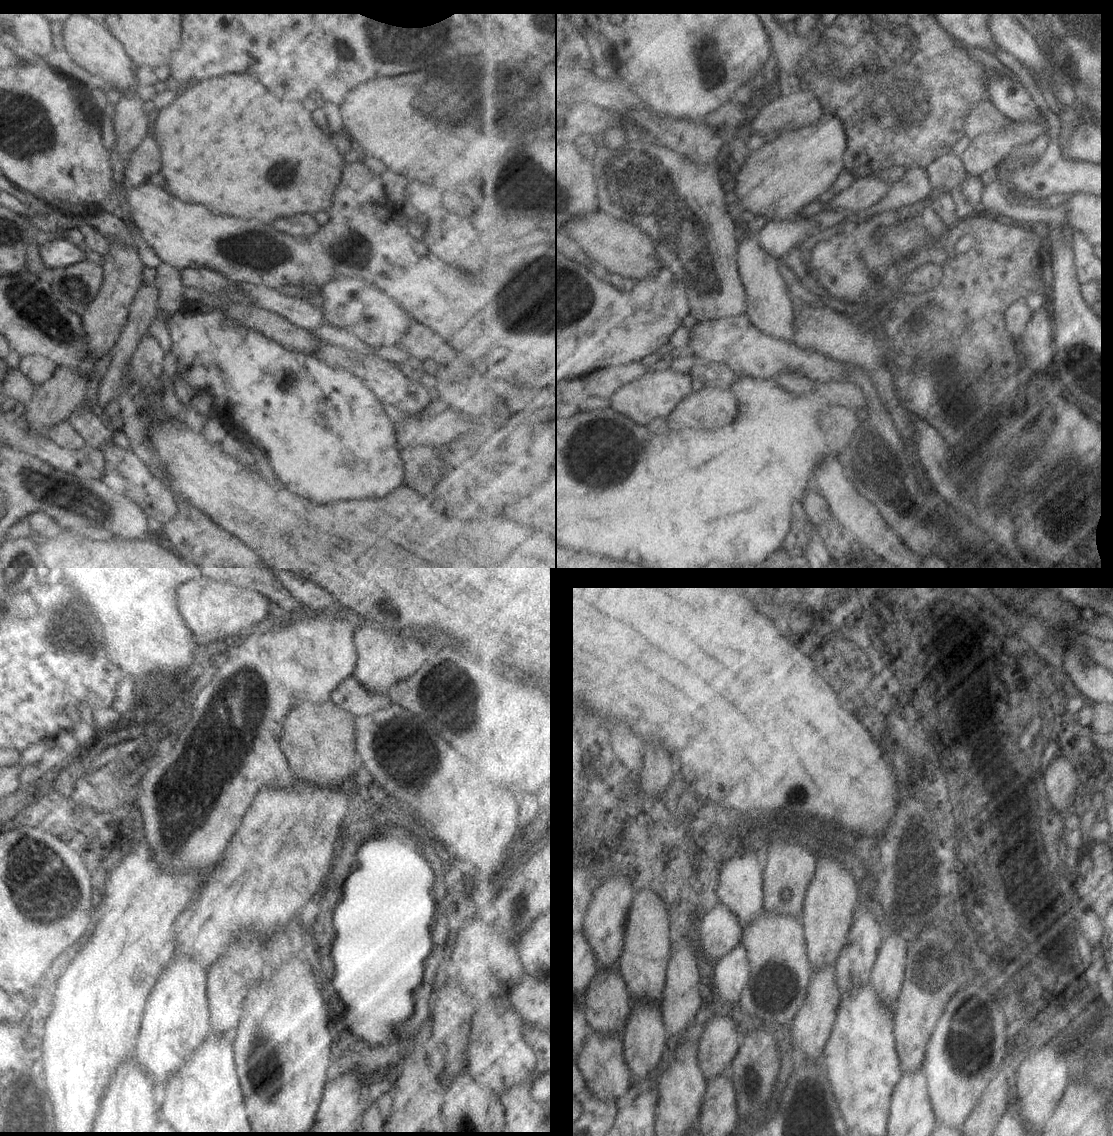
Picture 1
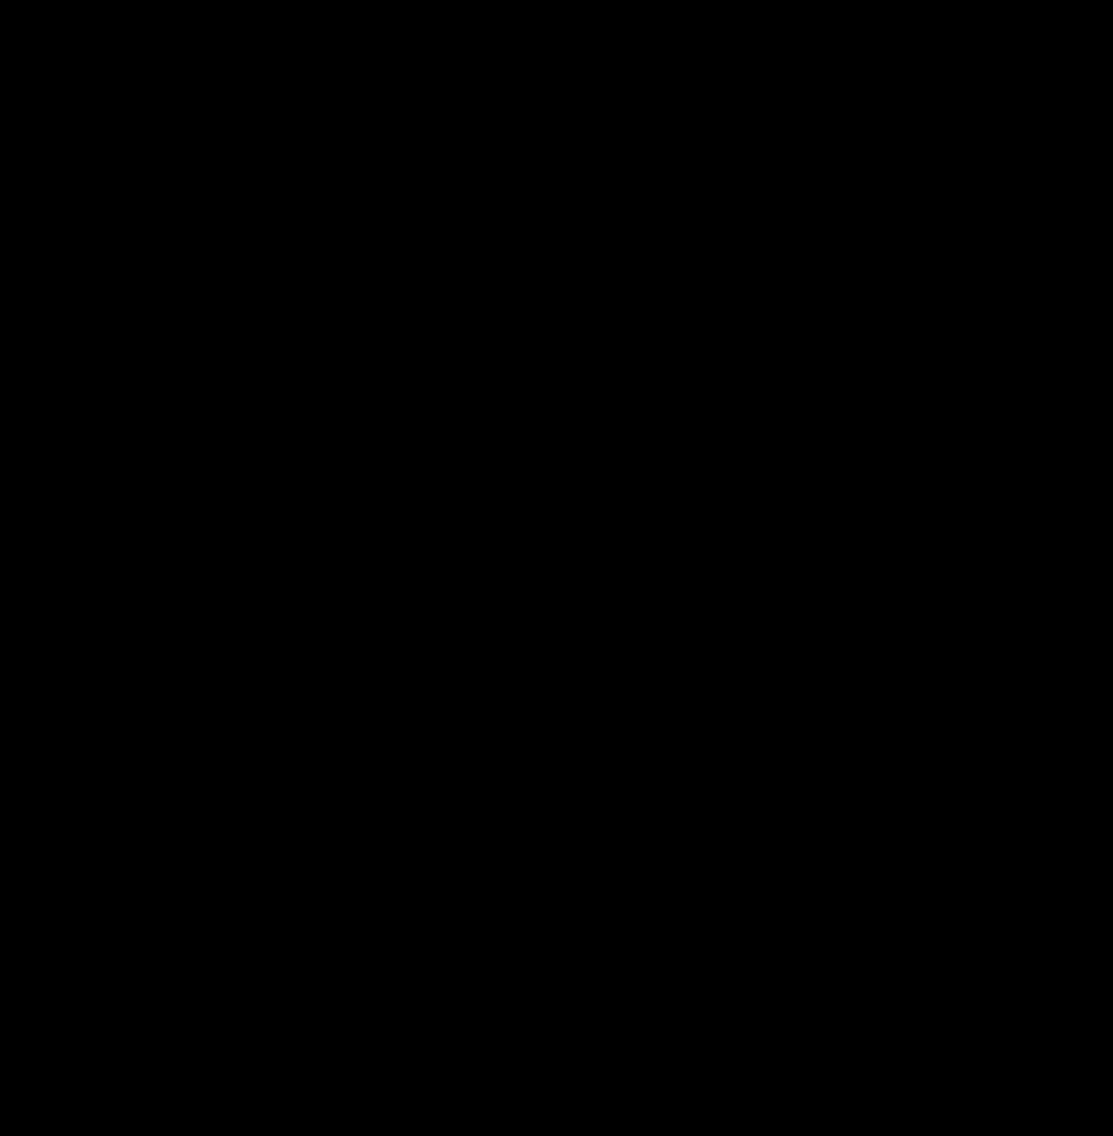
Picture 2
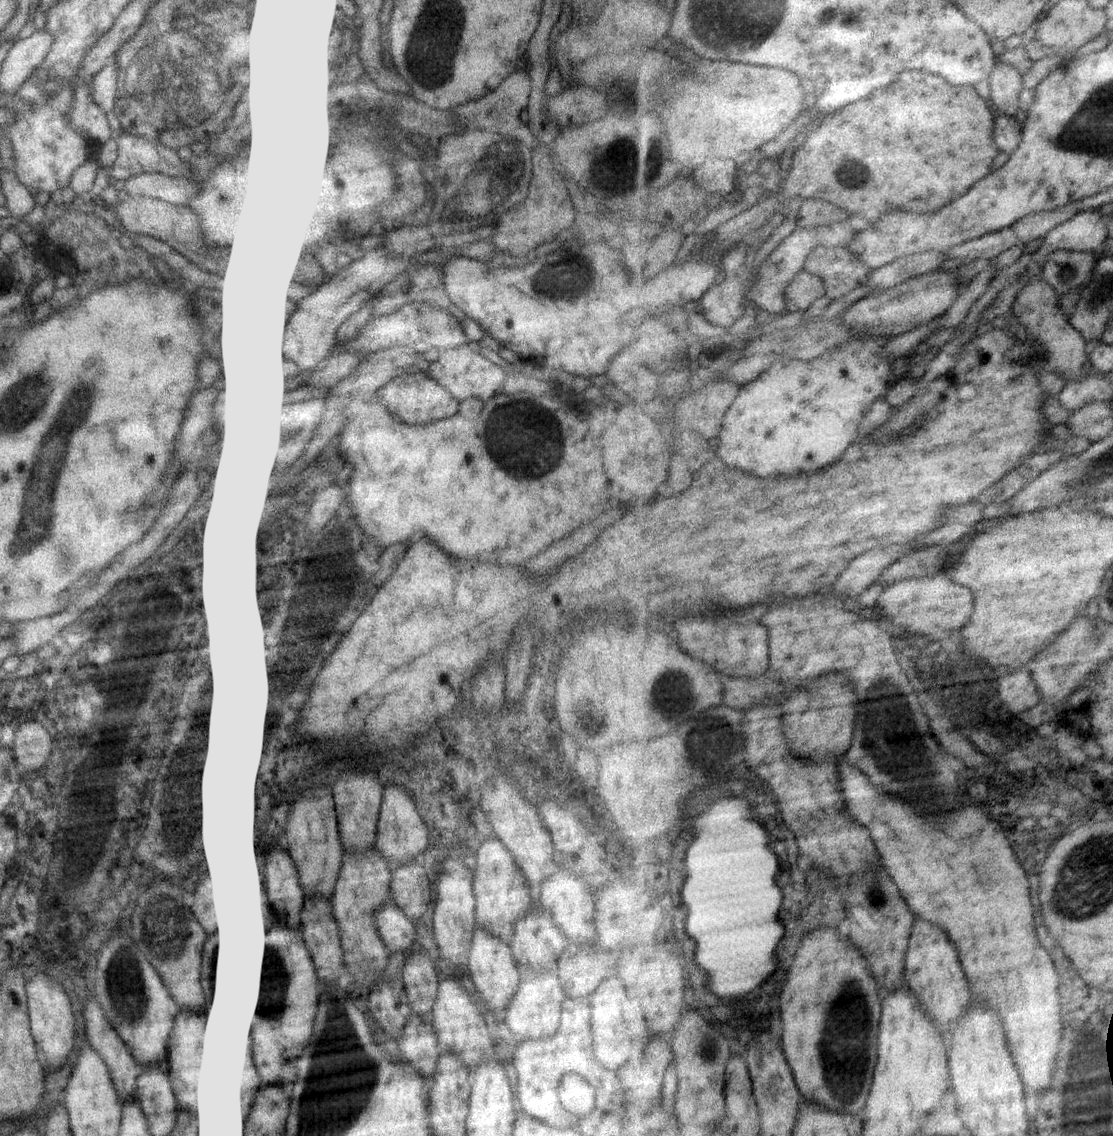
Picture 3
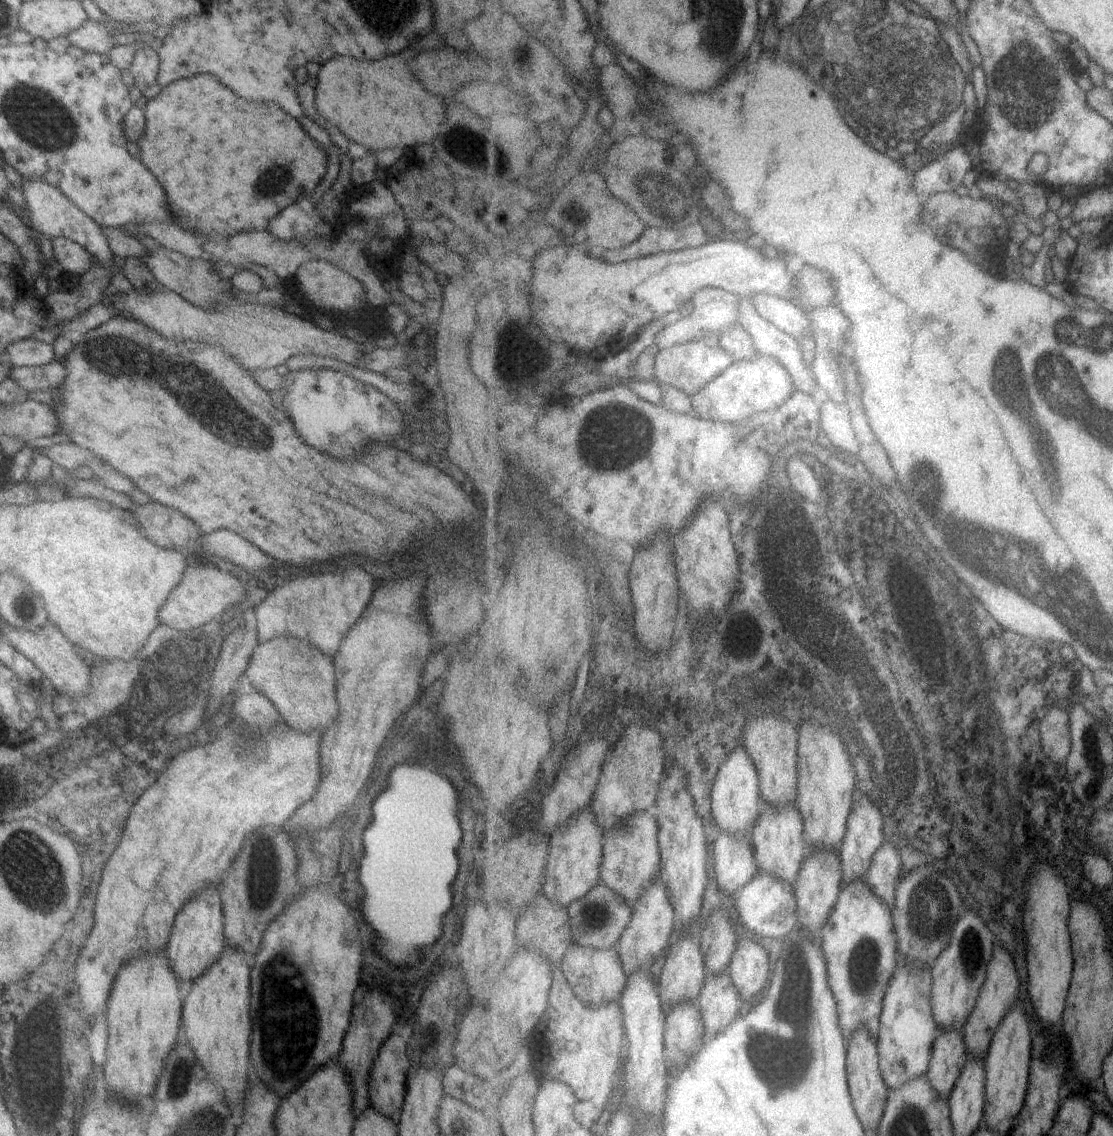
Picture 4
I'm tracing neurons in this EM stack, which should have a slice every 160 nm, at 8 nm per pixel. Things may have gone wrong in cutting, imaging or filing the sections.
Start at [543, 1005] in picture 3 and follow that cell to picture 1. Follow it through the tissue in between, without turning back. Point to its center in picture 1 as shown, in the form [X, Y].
[602, 1061]

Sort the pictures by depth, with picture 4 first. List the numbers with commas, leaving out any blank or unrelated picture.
4, 3, 1

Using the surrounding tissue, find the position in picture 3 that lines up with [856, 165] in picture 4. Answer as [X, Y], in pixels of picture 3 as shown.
[223, 163]

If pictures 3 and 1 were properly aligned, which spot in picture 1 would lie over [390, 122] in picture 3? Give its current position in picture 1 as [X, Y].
[751, 133]

